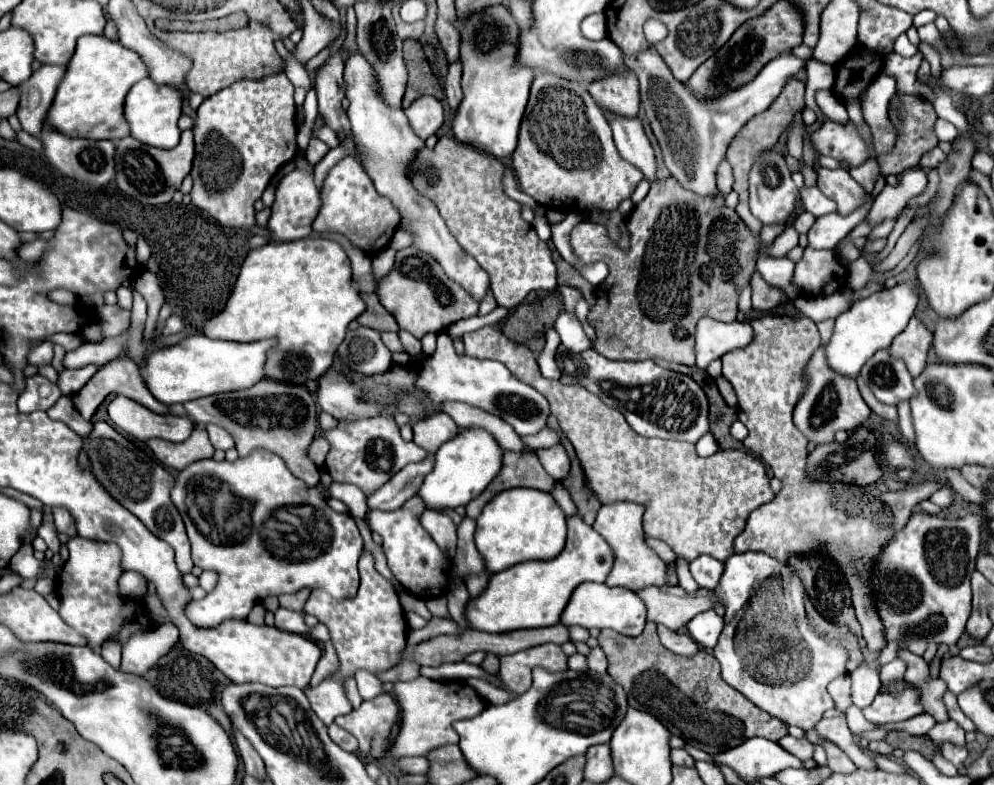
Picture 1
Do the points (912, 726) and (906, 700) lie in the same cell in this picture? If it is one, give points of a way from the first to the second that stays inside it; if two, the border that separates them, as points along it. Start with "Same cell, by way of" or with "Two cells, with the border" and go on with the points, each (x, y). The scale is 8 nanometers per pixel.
Two cells, with the border (877, 726), (883, 726), (884, 724), (892, 724), (906, 721), (925, 712)

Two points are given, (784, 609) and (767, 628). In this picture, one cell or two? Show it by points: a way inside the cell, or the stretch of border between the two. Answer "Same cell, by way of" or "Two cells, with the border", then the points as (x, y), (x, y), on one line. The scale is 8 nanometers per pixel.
Same cell, by way of (778, 620)

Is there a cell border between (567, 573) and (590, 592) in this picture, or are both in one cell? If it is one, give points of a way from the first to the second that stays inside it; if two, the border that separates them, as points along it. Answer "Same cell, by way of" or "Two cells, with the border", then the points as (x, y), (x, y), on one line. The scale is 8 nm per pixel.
Two cells, with the border (558, 624), (561, 613), (565, 610), (565, 607), (568, 605), (569, 599), (571, 598), (573, 591), (581, 583), (605, 582)

